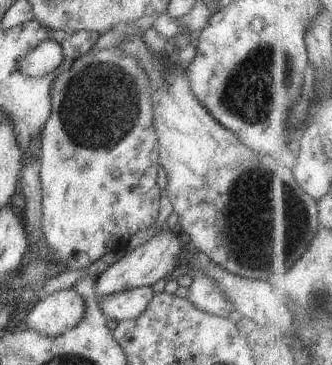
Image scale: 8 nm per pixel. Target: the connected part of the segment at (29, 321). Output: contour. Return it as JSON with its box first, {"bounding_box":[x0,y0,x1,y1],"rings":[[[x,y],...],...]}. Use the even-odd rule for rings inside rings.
{"bounding_box":[25,289,84,337],"rings":[[[74,289],[43,295],[28,311],[25,324],[36,333],[57,337],[73,329],[84,313],[84,301]]]}

